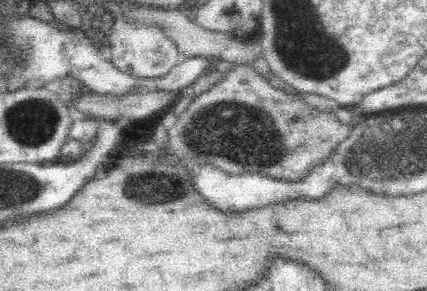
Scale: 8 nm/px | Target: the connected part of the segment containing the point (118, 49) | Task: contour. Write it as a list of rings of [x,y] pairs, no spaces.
[[[117,19],[109,34],[108,57],[112,62],[130,74],[135,79],[158,80],[164,78],[176,64],[182,55],[172,41],[158,29],[146,28],[146,25],[130,25],[122,19]]]

